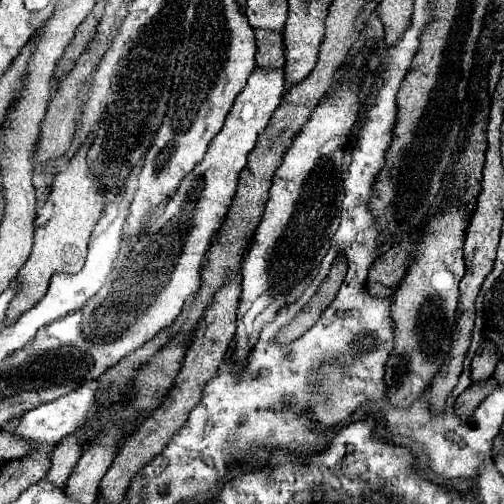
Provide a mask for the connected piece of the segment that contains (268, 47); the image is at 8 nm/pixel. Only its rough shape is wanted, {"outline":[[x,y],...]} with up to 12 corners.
{"outline":[[256,34],[256,66],[276,70],[284,66],[282,34]]}

